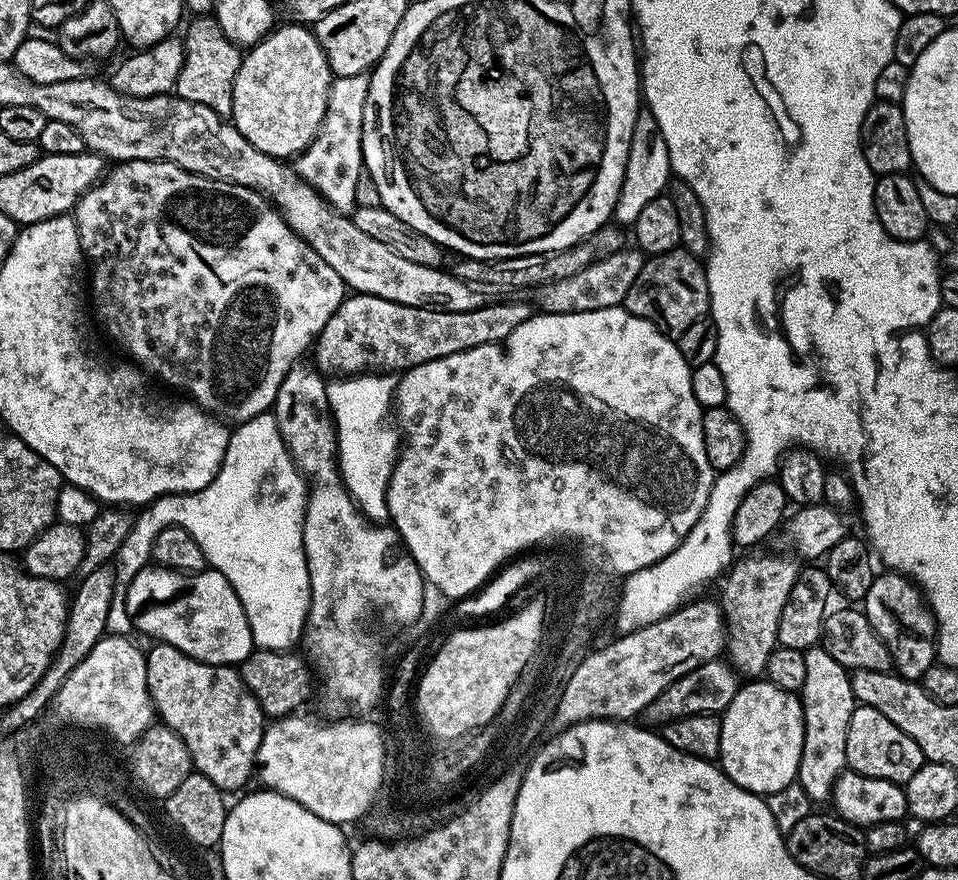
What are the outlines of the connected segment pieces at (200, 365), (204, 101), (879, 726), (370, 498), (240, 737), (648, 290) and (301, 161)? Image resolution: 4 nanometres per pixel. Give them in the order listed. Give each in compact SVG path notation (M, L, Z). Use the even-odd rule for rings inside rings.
M130 160L117 163L113 168L116 169L113 172L111 169L81 196L74 209L78 238L90 269L90 308L95 319L96 316L100 319L109 338L114 343L121 344L133 356L129 357L146 369L149 377L157 376L162 383L177 388L180 391L177 393L190 398L193 404L197 404L205 412L211 412L213 416L233 425L261 416L275 405L282 378L286 378L289 369L301 357L299 355L313 347L326 322L330 322L334 310L338 310L338 306L344 301L344 280L338 278L338 274L334 274L334 270L330 270L330 266L326 266L326 262L322 262L318 254L314 254L314 250L304 239L294 234L284 217L276 211L271 199L262 199L260 193L252 188L199 176L185 168L179 168L169 160Z
M200 14L188 24L188 33L183 33L184 61L176 79L175 95L202 106L210 106L214 114L225 118L232 115L234 102L234 78L240 69L241 49L222 34L215 15Z
M865 704L856 707L854 714L850 714L850 730L846 730L846 758L851 771L901 786L914 778L914 773L926 762L918 742L914 742L910 734L902 734L902 730L898 730L886 714L878 714L878 710Z
M348 374L333 380L336 381L328 384L328 405L336 421L340 479L369 521L387 521L388 483L402 447L397 425L388 421L388 415L391 417L394 412L397 377L392 374Z
M159 642L153 643L146 655L146 682L155 715L166 727L174 730L178 738L182 738L182 742L186 742L195 771L210 778L210 782L214 782L214 786L218 786L221 792L239 793L239 788L251 776L253 779L256 772L256 755L266 727L264 711L258 706L254 694L250 694L250 690L242 682L239 671L227 664L207 664L195 660L182 650Z
M679 247L673 252L645 259L634 286L626 294L623 307L638 318L646 318L664 336L680 336L693 322L705 319L710 312L708 273L697 257Z
M367 75L337 76L333 79L320 133L294 160L299 176L318 189L336 211L345 214L357 207L355 186L359 172L366 168L362 154L362 114L368 101L368 82Z

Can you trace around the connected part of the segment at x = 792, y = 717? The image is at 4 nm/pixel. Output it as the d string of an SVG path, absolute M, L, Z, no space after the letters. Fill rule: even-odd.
M766 678L753 679L739 688L730 706L724 709L720 729L719 767L747 792L767 798L799 777L804 711L797 693L782 690Z

